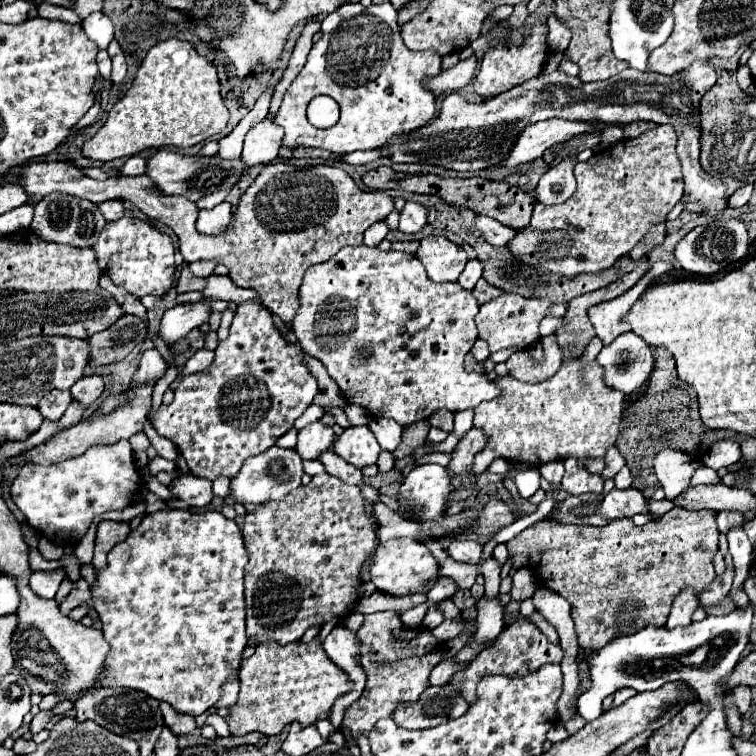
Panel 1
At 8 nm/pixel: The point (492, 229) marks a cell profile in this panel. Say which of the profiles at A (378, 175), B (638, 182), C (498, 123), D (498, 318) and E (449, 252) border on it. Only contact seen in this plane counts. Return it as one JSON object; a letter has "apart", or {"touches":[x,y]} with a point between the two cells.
{"A":{"touches":[496,220]},"B":{"touches":[512,238]},"C":"apart","D":"apart","E":"apart"}

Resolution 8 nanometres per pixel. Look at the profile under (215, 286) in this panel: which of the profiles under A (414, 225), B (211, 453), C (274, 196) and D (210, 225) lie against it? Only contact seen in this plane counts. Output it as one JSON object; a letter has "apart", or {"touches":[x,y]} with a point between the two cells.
{"A":"apart","B":{"touches":[247,301]},"C":{"touches":[244,287]},"D":"apart"}

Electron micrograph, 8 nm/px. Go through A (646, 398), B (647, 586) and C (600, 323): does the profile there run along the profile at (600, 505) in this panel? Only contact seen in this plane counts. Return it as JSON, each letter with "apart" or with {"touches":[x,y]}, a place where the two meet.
{"A":{"touches":[640,491]},"B":{"touches":[590,524]},"C":"apart"}

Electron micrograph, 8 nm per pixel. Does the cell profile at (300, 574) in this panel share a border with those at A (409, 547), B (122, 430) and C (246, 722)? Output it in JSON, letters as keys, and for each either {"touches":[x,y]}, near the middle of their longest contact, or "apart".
{"A":{"touches":[375,552]},"B":"apart","C":{"touches":[277,643]}}

